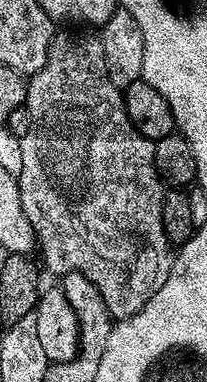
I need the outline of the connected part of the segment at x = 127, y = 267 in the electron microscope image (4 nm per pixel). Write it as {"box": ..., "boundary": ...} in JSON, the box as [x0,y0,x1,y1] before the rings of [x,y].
{"box":[17,30,173,321],"boundary":[[[79,30],[67,31],[71,32],[60,31],[51,39],[49,54],[45,58],[45,66],[41,66],[41,70],[37,70],[35,75],[27,80],[25,107],[28,114],[31,115],[31,121],[29,122],[28,133],[21,139],[21,174],[17,178],[19,193],[21,194],[21,206],[25,218],[29,218],[35,231],[37,256],[42,267],[44,269],[47,267],[49,271],[56,272],[56,277],[59,278],[62,278],[67,272],[82,272],[97,286],[111,317],[120,321],[140,312],[145,306],[145,302],[149,302],[152,294],[162,286],[165,278],[169,278],[171,273],[173,245],[167,239],[163,229],[165,184],[155,165],[156,141],[142,136],[133,126],[133,122],[129,122],[127,112],[123,109],[123,92],[107,76],[102,39],[95,37],[94,40],[91,36],[82,36],[79,33],[82,31]]]}

